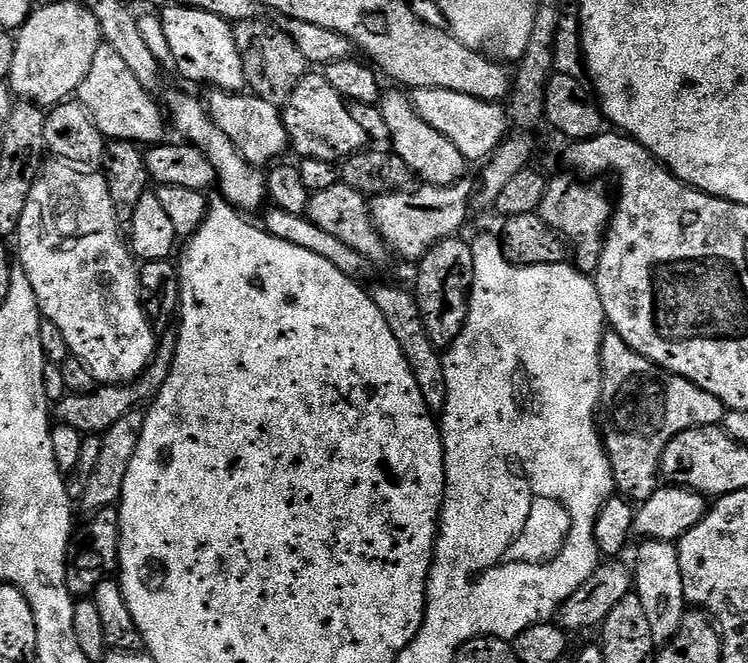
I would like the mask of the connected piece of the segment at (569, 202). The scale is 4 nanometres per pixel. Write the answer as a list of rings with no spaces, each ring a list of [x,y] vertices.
[[[567,175],[556,176],[545,183],[544,197],[538,214],[542,222],[546,222],[546,226],[553,228],[570,245],[576,269],[585,274],[592,274],[602,258],[604,237],[608,234],[608,225],[612,223],[614,204],[613,201],[607,200],[608,188],[603,184],[603,179]]]

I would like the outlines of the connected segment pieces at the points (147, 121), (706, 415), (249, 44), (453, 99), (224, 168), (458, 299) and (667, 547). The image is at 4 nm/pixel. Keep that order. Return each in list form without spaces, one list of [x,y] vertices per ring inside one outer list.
[[[106,46],[100,47],[98,54],[94,54],[90,74],[86,74],[78,93],[79,104],[91,114],[92,121],[105,138],[109,141],[131,140],[141,146],[159,144],[165,139],[166,116],[161,105],[152,100],[155,100],[153,93],[147,92],[142,82],[134,78],[130,66],[126,66],[119,54],[114,54],[114,50]]]
[[[611,330],[605,331],[604,341],[600,344],[600,377],[602,390],[598,409],[598,431],[612,467],[615,491],[629,502],[642,502],[657,490],[660,459],[668,443],[691,428],[719,425],[726,409],[721,400],[714,398],[714,394],[706,394],[706,390],[694,386],[689,380],[665,372],[642,354],[630,350],[630,346],[622,342],[620,335]]]
[[[257,18],[242,20],[235,25],[236,45],[242,58],[244,83],[250,89],[251,95],[261,96],[266,102],[282,106],[290,98],[294,86],[302,77],[307,76],[310,65],[302,58],[302,50],[290,38],[279,23],[271,24],[268,20]]]
[[[413,88],[410,99],[422,122],[434,126],[434,130],[448,138],[469,162],[487,160],[492,151],[504,143],[510,128],[505,105],[500,102],[491,104],[482,98],[470,98],[470,94],[458,94],[458,90],[433,88]]]
[[[168,92],[164,96],[164,100],[171,127],[173,124],[184,135],[181,137],[187,143],[202,150],[206,154],[210,166],[214,166],[218,189],[220,188],[219,195],[241,213],[252,214],[248,212],[256,211],[259,213],[265,207],[264,202],[266,204],[269,199],[267,175],[250,162],[246,162],[246,158],[242,158],[238,146],[234,146],[234,142],[230,142],[230,138],[226,138],[226,134],[222,134],[222,130],[218,130],[218,126],[214,126],[205,101],[203,99],[195,100],[194,97],[187,96],[184,92]]]
[[[452,237],[435,244],[417,263],[414,295],[420,321],[428,340],[438,350],[446,350],[461,332],[468,317],[468,297],[473,282],[473,252],[471,243]]]
[[[644,540],[641,545],[636,552],[636,564],[634,563],[634,594],[642,602],[646,622],[650,622],[653,645],[663,646],[680,629],[686,611],[676,544],[666,540]]]

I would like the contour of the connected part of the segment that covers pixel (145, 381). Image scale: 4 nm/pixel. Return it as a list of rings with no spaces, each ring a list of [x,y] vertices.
[[[175,331],[159,337],[156,354],[149,362],[148,369],[132,383],[123,386],[97,386],[90,392],[65,395],[65,400],[57,408],[55,405],[55,419],[61,424],[69,424],[81,434],[102,434],[106,430],[110,430],[110,426],[114,426],[114,422],[118,422],[118,418],[126,418],[126,414],[151,405],[162,390],[162,386],[166,386],[166,378],[170,378],[170,370],[176,357],[176,338]]]

